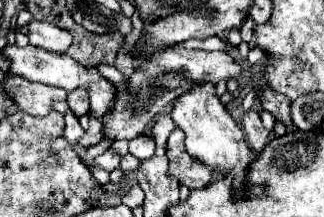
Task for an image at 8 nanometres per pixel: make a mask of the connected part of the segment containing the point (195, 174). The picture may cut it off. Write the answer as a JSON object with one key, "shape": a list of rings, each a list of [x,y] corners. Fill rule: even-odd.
{"shape":[[[175,128],[173,134],[169,136],[167,142],[167,156],[169,156],[169,174],[175,176],[179,180],[179,184],[187,186],[189,190],[197,190],[203,188],[211,182],[213,178],[213,170],[209,166],[205,166],[203,162],[191,158],[185,150],[185,134],[183,130]]]}

